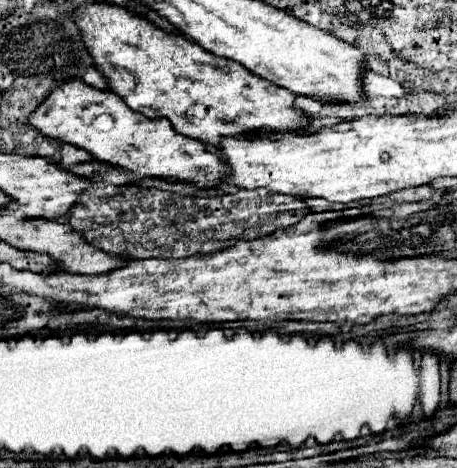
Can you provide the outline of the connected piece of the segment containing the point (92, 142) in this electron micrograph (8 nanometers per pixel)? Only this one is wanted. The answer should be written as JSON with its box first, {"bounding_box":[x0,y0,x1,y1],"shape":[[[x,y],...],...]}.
{"bounding_box":[28,78,228,188],"shape":[[[78,78],[54,86],[46,100],[30,114],[28,124],[48,138],[84,148],[96,160],[126,168],[140,176],[184,180],[198,188],[216,188],[220,178],[228,172],[220,156],[208,152],[202,142],[178,134],[168,118],[150,120],[128,108],[118,94],[110,90],[96,90]]]}

